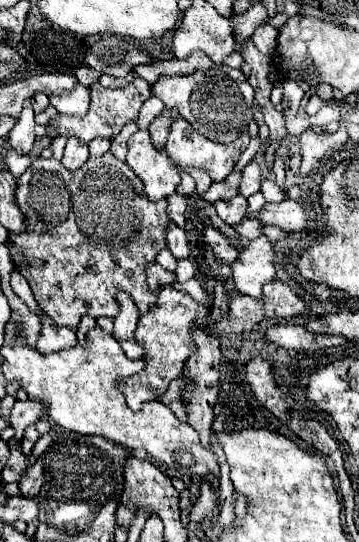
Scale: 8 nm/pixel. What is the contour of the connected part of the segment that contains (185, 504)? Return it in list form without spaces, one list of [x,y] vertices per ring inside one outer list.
[[[183,490],[181,492],[181,500],[179,500],[179,508],[181,508],[181,522],[183,524],[187,524],[189,522],[189,510],[191,510],[191,494],[189,494],[189,490]]]

